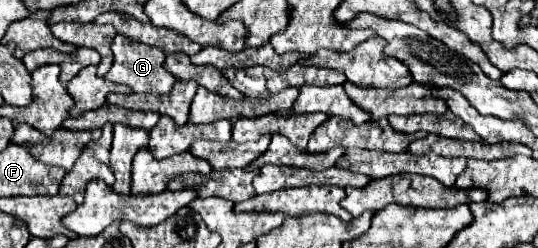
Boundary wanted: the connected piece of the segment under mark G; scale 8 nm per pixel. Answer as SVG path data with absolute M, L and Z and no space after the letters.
M116 35L114 43L112 43L112 51L114 51L114 65L106 75L108 81L126 83L132 87L134 93L154 93L154 95L168 93L172 89L172 85L176 83L174 75L170 75L170 71L166 71L166 67L164 67L164 59L166 59L164 51L158 51L150 45L132 41L124 35Z

